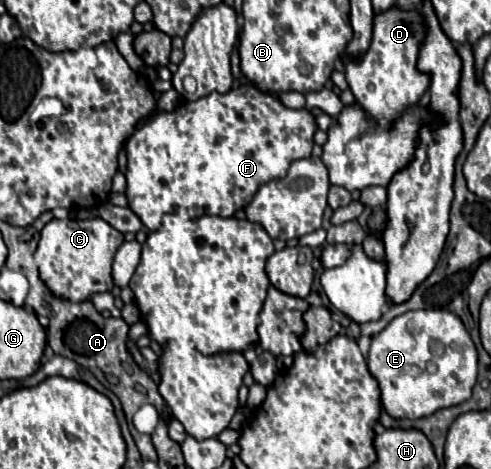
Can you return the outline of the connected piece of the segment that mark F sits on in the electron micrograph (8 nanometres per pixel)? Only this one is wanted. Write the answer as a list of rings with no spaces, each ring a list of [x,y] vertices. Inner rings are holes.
[[[239,85],[235,89],[231,89],[229,93],[209,93],[207,97],[201,97],[193,103],[183,103],[179,105],[175,111],[159,111],[155,117],[151,117],[141,129],[137,129],[129,143],[127,143],[127,199],[129,199],[129,207],[143,219],[145,227],[155,231],[155,225],[161,223],[161,215],[165,213],[175,213],[175,215],[189,215],[189,217],[201,217],[201,215],[221,215],[221,217],[231,217],[237,209],[243,209],[257,193],[257,189],[267,183],[267,181],[273,181],[273,179],[279,179],[279,177],[285,177],[287,175],[287,169],[289,165],[295,161],[295,159],[303,159],[303,157],[309,157],[311,155],[311,149],[313,149],[313,135],[317,131],[317,123],[315,123],[315,117],[313,113],[309,113],[307,109],[289,109],[285,107],[277,95],[269,95],[269,93],[263,93],[259,89],[255,89],[253,85]]]

